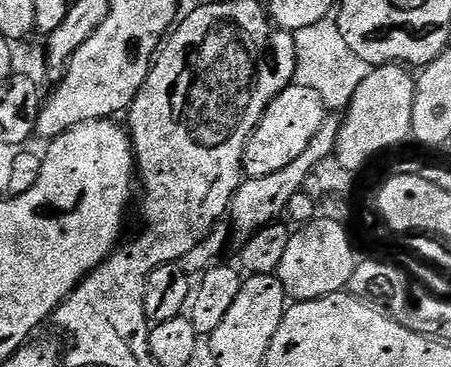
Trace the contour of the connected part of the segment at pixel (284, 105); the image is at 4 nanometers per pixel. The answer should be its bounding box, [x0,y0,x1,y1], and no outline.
[243,84,328,178]

